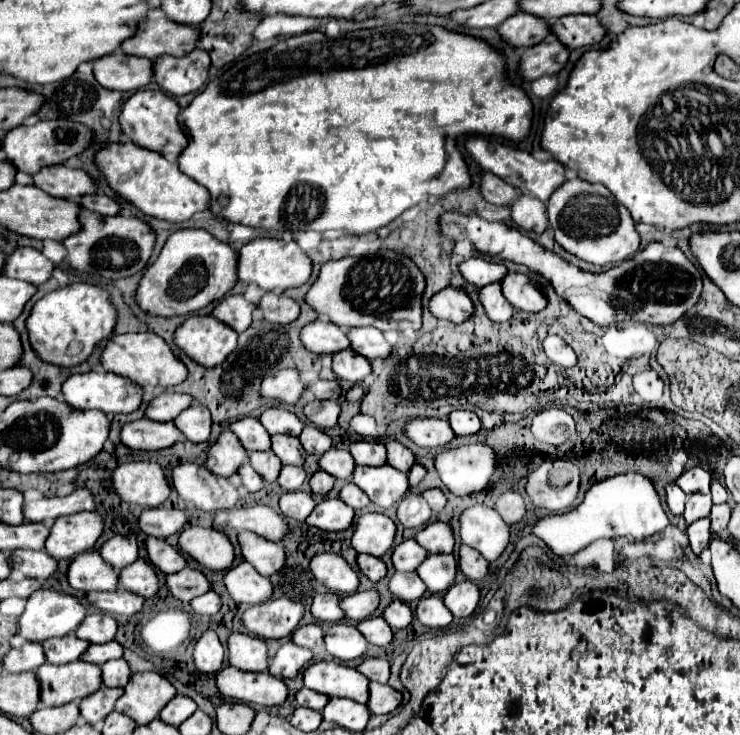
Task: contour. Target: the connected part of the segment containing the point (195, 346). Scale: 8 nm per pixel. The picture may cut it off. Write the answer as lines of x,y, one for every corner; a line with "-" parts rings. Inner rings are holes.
188,316
174,332
174,344
190,360
214,368
236,348
238,334
212,316

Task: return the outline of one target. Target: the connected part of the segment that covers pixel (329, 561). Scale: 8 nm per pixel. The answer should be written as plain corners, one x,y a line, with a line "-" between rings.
316,554
310,560
310,572
314,578
336,594
352,594
358,590
358,574
350,564
336,554

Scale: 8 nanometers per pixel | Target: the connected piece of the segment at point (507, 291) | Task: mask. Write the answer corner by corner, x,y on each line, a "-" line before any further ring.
508,272
502,280
504,298
516,308
524,312
540,312
546,308
546,298
530,276
520,272

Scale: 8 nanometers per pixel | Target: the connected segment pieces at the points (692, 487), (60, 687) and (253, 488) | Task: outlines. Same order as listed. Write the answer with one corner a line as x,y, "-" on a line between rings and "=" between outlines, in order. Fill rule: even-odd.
696,466
696,468
690,468
686,470
678,480
676,484
686,492
686,494
692,494
692,492
700,492
700,494
710,494
710,474
=
82,660
64,666
52,666
46,662
36,670
36,676
40,680
40,702
44,706
80,702
102,686
100,674
100,666
=
242,464
242,468
238,470
240,478
242,478
242,486
248,490
248,492
258,492
262,486
264,486
264,480
262,476
256,476
256,470
250,466
250,464

